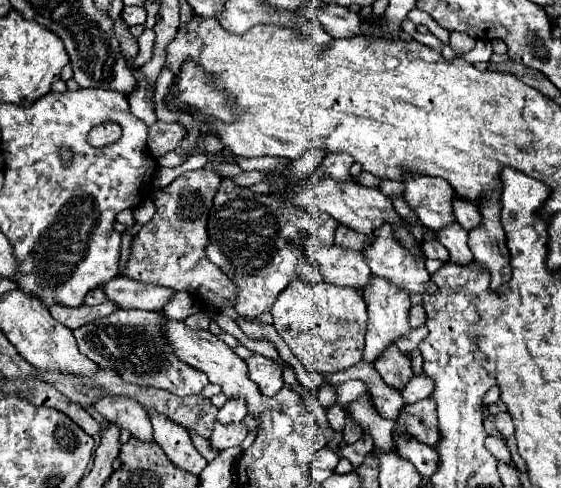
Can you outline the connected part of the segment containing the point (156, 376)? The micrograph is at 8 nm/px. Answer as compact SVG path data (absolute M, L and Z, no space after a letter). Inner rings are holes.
M114 310L106 318L98 318L92 324L86 324L74 330L74 338L78 342L78 350L96 362L100 368L118 370L124 380L140 386L164 388L176 396L192 396L200 394L208 384L204 372L180 362L168 342L162 336L160 322L162 312L146 312L146 310Z

